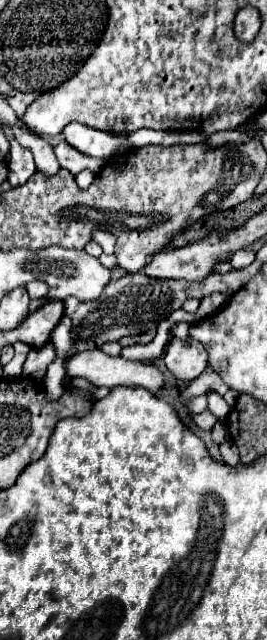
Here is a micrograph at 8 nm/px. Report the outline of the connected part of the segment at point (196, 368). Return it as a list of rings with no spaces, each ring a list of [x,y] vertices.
[[[171,339],[171,343],[165,349],[165,365],[179,381],[193,381],[207,369],[207,351],[205,347],[195,339]]]

